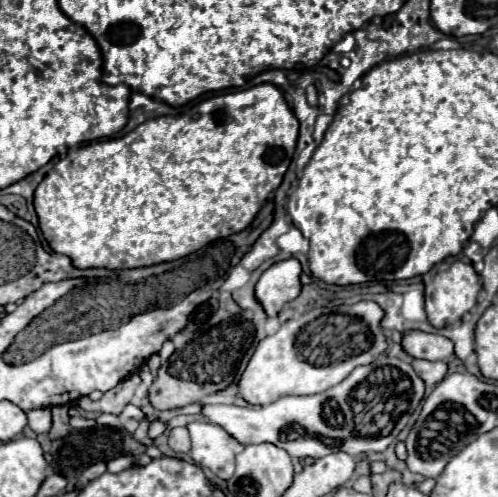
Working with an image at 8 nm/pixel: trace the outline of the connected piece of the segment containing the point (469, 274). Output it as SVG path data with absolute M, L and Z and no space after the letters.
M455 260L449 266L449 270L439 272L433 278L433 282L425 286L425 308L427 308L429 324L435 328L443 328L451 322L461 320L461 316L475 306L479 290L481 290L481 282L479 282L479 274L473 270L473 266L465 264L461 260Z

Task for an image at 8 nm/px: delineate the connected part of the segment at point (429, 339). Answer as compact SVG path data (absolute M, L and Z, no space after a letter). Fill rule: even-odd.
M421 330L403 332L401 348L411 358L423 360L449 360L453 356L453 342L439 334L427 334Z

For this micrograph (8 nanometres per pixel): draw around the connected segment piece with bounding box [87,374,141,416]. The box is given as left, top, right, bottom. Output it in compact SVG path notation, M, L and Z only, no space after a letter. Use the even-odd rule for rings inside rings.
M139 374L127 376L127 380L121 380L115 388L107 390L103 394L103 398L99 402L93 402L87 410L91 410L91 412L107 412L107 414L119 416L123 412L123 408L131 402L131 398L133 398L139 382L141 382Z

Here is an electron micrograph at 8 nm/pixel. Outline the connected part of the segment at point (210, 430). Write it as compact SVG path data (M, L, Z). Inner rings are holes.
M197 420L187 428L191 436L191 460L201 468L209 468L217 478L229 480L235 472L235 456L243 446L217 424Z

